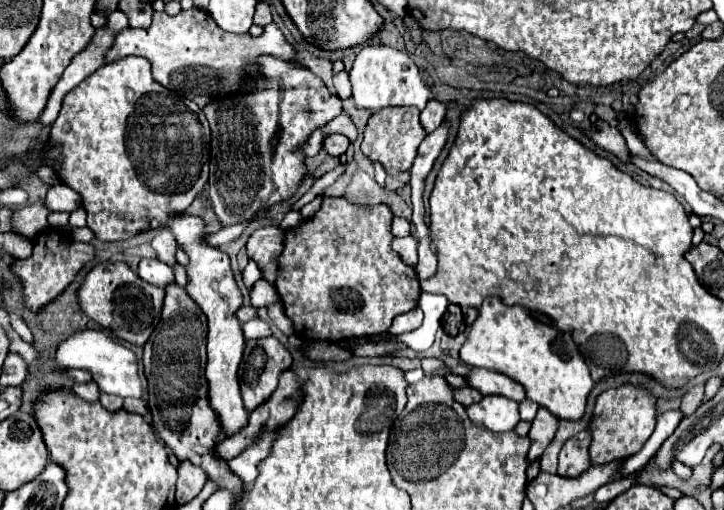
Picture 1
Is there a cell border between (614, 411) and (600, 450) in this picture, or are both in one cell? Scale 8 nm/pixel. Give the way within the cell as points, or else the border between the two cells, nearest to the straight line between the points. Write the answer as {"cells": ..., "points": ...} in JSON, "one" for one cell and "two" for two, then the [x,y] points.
{"cells":"one","points":[[603,429]]}

